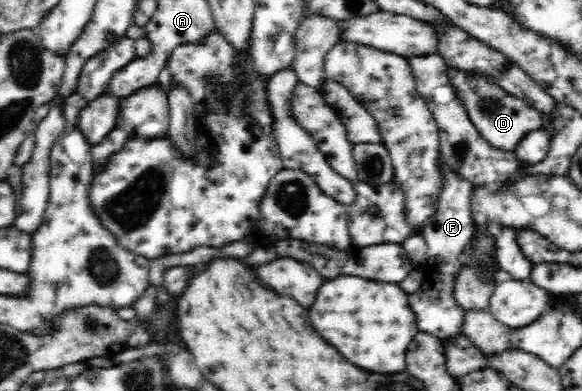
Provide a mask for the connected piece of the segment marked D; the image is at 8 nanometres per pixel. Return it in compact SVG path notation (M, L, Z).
M447 66L446 73L470 121L493 147L514 151L526 134L544 127L544 119L539 110L533 108L527 101L508 93L492 78L452 66Z

